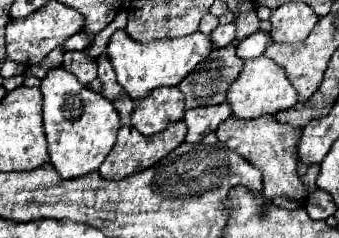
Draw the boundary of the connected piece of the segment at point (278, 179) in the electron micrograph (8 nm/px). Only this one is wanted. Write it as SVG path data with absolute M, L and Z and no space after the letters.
M274 114L254 118L254 120L240 120L240 118L230 116L228 120L224 120L218 126L216 136L230 150L234 150L242 158L246 158L252 166L256 166L262 172L262 194L268 200L272 200L276 196L286 196L286 198L302 204L308 198L310 192L296 172L298 142L302 136L302 128L296 128L292 124L282 124L276 120Z

